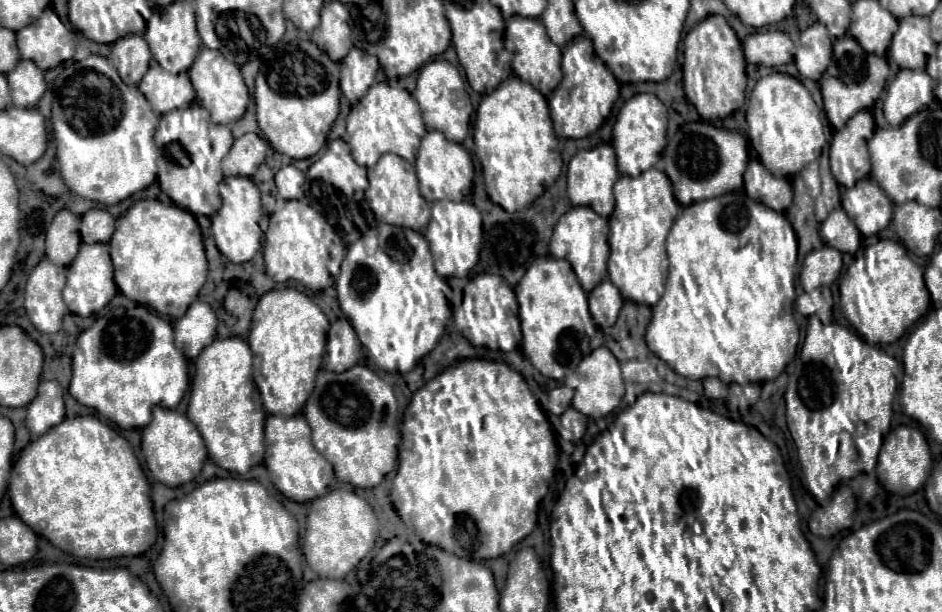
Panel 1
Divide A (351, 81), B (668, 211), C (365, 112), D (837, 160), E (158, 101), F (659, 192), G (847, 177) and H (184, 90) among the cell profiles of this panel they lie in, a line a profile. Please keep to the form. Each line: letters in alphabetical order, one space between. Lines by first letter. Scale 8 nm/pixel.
A
B F
C
D G
E H

